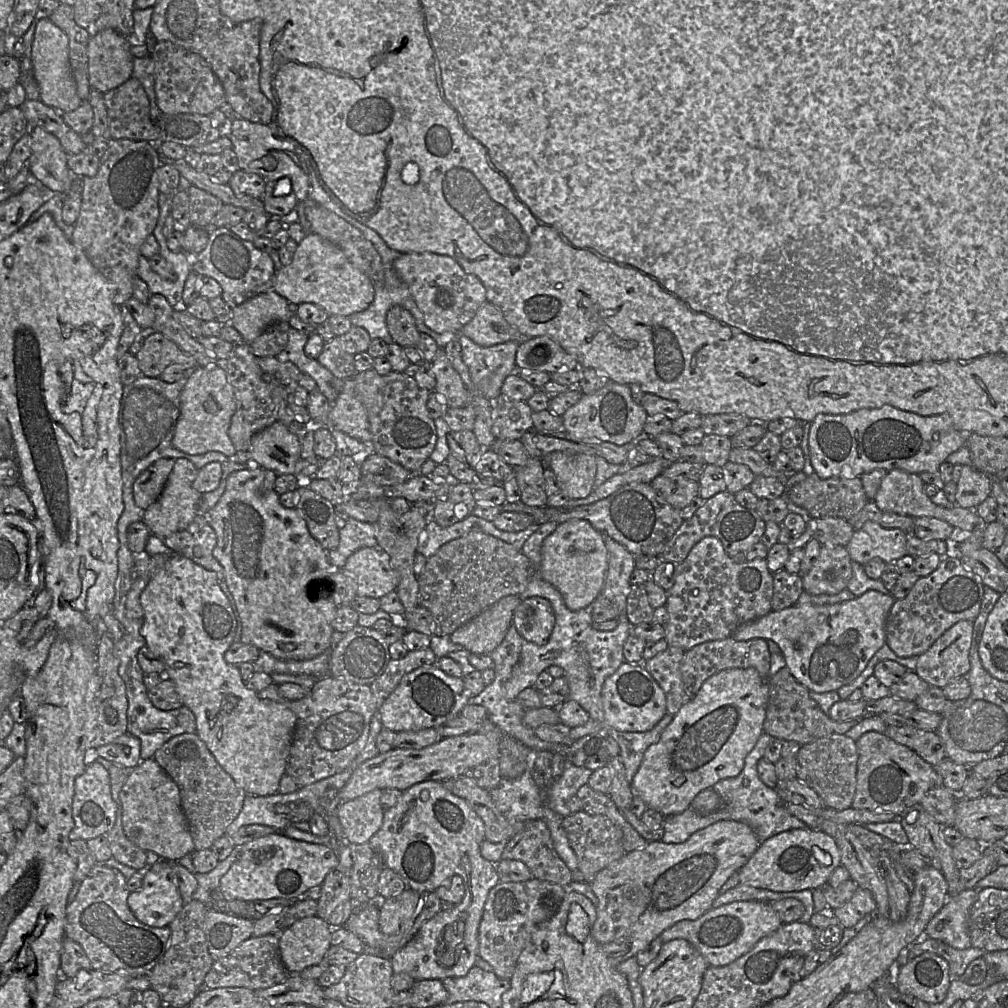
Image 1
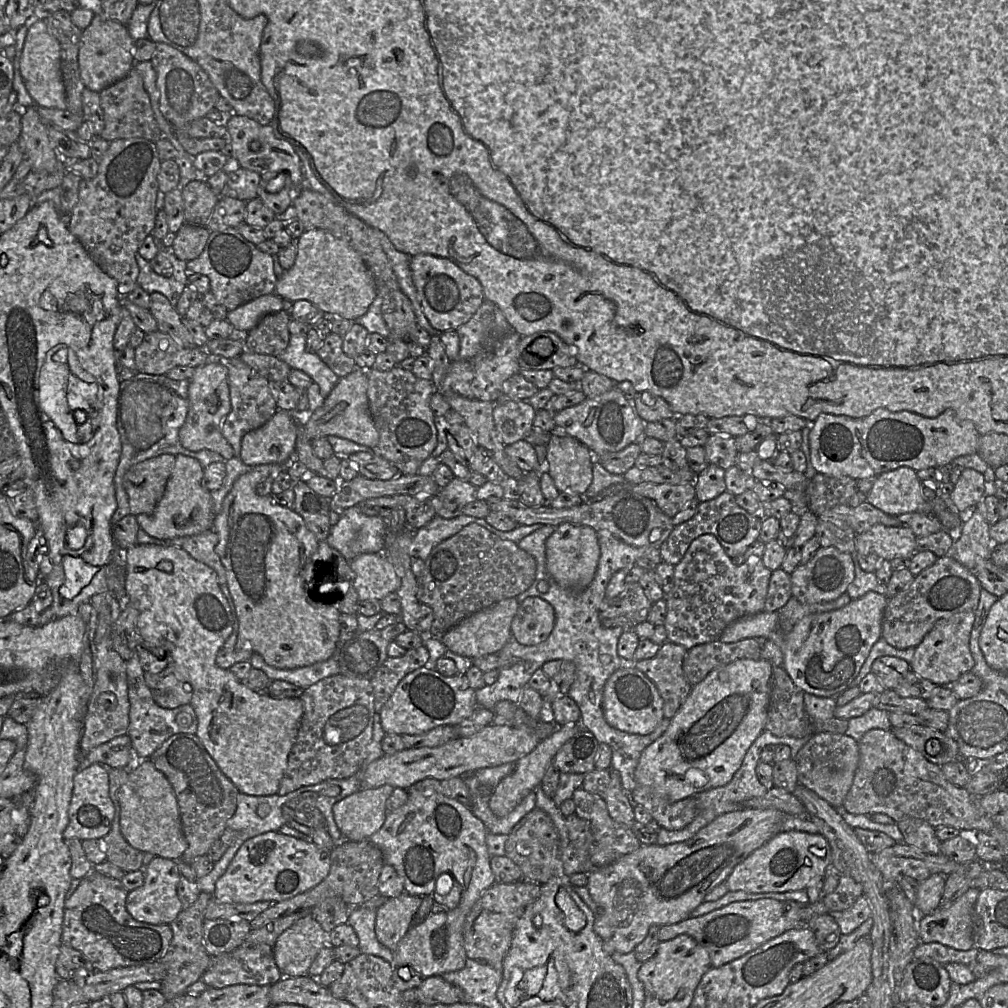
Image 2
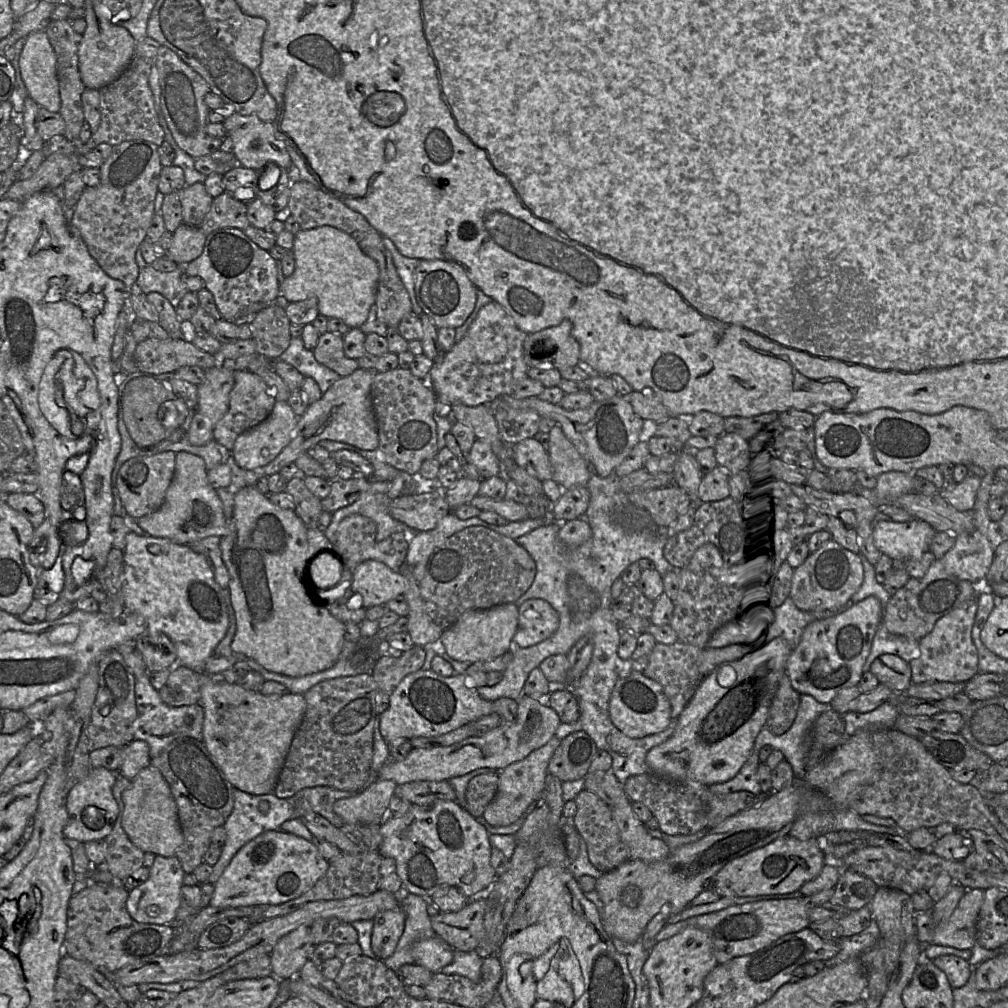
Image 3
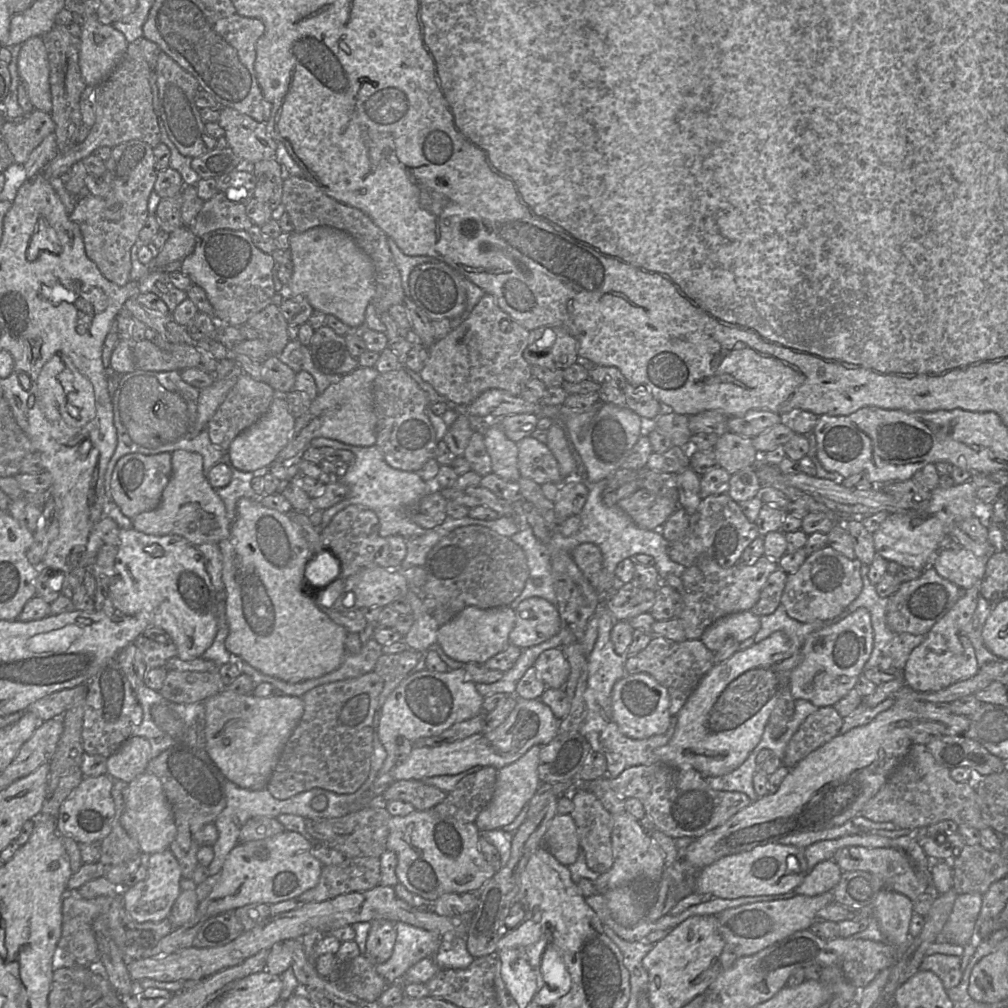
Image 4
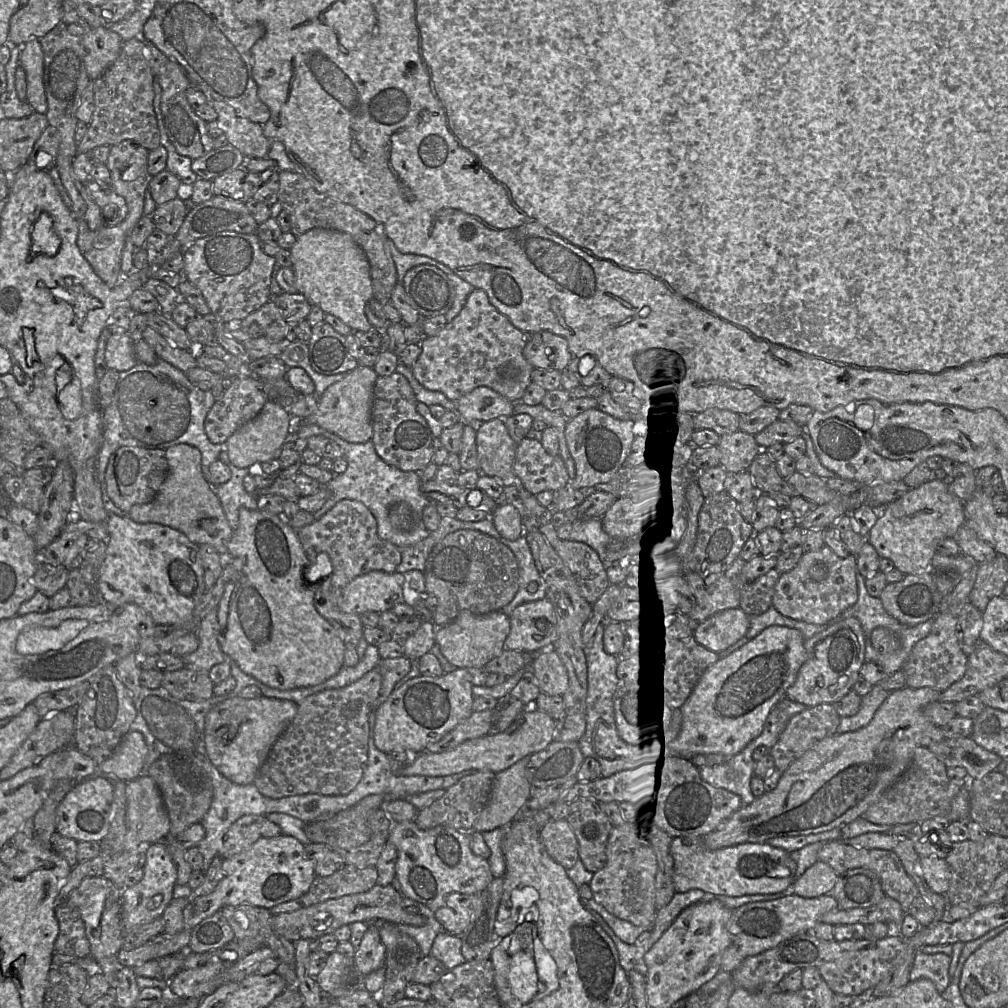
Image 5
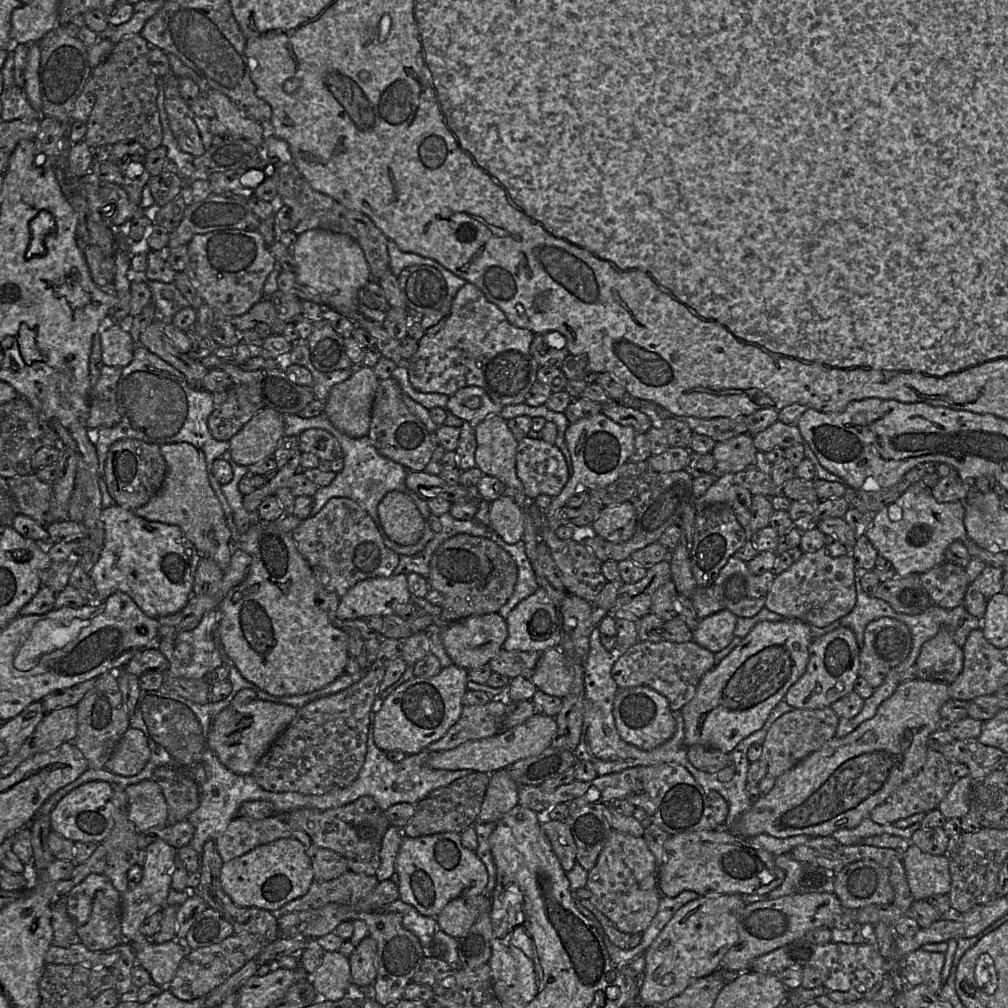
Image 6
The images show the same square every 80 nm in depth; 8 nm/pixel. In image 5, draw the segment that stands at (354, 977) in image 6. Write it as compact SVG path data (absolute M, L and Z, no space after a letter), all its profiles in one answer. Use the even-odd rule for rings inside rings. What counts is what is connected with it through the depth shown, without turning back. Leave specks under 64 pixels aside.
M368 923L368 930L355 950L353 962L354 970L363 977L384 966L385 946L373 923Z

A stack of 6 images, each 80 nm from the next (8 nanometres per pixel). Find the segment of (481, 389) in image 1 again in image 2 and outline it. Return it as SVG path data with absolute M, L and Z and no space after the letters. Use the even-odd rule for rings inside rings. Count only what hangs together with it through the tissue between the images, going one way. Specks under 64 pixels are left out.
M484 299L471 319L456 329L460 343L459 359L472 359L489 351L511 330L512 326L499 307Z

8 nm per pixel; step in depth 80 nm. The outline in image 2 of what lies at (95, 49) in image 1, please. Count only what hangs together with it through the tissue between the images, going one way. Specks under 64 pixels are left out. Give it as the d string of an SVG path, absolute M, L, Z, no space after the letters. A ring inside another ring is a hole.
M95 14L91 24L82 32L78 55L80 78L85 87L101 92L125 78L135 64L134 43L127 26Z

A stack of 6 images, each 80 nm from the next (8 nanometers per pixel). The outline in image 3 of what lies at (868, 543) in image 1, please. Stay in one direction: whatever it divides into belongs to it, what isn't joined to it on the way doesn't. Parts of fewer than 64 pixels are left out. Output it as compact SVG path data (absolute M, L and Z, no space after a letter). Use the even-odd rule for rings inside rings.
M879 521L873 527L873 540L881 554L891 559L918 559L929 551L936 531L926 521Z

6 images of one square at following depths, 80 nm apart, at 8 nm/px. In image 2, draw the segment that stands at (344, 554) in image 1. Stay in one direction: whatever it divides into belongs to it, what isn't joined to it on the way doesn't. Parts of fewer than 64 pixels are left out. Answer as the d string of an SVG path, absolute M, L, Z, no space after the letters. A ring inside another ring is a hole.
M355 505L341 512L326 541L347 561L351 561L362 553L382 552L386 533L384 518L367 516Z

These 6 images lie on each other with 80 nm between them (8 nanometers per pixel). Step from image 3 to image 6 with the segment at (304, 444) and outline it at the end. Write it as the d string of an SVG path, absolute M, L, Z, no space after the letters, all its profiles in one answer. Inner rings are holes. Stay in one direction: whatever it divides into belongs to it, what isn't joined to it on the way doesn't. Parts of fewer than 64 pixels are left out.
M363 365L356 367L348 379L331 388L327 400L324 402L324 414L342 433L352 438L368 436L371 424L372 403L379 381L373 368Z

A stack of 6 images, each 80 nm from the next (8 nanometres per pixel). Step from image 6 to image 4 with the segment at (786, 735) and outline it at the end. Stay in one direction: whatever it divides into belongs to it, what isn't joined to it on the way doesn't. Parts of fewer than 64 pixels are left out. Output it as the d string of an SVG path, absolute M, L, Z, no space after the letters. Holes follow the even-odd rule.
M833 706L818 708L789 740L782 765L792 769L812 751L839 735L842 725L843 717Z

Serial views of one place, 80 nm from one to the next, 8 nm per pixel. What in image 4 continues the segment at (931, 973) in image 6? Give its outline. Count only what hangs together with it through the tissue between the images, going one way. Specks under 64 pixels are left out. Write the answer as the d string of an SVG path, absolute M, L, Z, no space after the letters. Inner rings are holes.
M933 954L923 958L919 970L935 973L944 988L949 990L957 986L962 979L962 960L956 955Z

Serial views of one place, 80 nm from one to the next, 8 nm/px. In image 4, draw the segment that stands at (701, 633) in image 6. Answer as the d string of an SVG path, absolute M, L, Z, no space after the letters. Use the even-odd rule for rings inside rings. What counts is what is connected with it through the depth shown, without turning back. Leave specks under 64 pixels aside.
M742 611L715 621L704 631L700 640L708 650L715 653L728 639L741 643L756 635L760 627L760 617L751 611Z

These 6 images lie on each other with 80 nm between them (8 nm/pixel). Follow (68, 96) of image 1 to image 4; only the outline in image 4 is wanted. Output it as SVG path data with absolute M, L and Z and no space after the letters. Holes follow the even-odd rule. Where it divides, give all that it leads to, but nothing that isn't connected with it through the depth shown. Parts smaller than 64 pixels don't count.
M31 37L22 44L18 56L18 72L34 108L50 113L52 109L50 71L42 37Z

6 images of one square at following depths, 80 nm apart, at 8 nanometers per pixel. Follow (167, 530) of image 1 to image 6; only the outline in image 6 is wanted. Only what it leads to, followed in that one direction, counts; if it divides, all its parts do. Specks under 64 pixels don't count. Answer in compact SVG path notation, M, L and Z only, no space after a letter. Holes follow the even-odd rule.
M188 442L160 446L167 464L167 475L158 493L134 513L146 520L179 526L202 555L212 558L225 572L230 566L231 531L220 501L213 491L203 451Z

